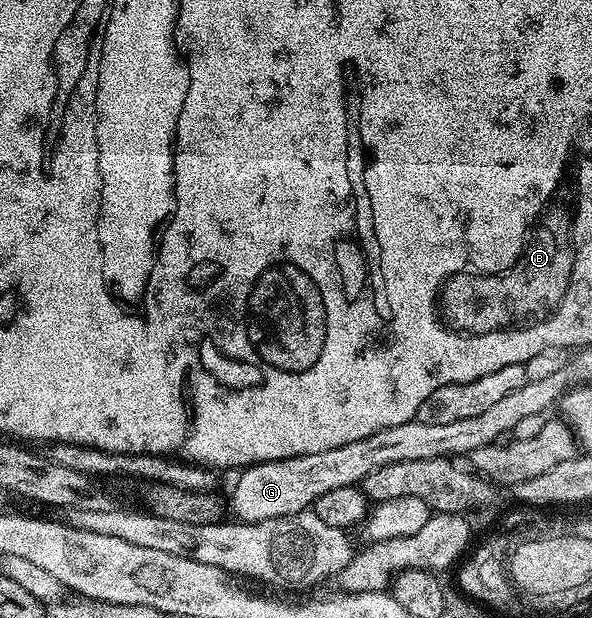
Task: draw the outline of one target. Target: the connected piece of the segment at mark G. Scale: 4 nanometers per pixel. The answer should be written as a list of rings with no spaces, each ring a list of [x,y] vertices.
[[[543,377],[541,381],[532,381],[531,383],[525,383],[520,385],[520,389],[515,389],[512,393],[507,393],[507,395],[501,401],[495,401],[495,403],[490,406],[489,409],[484,409],[484,413],[479,413],[476,417],[468,417],[465,421],[452,421],[449,425],[428,425],[427,423],[422,423],[417,417],[410,419],[404,425],[392,425],[388,429],[384,429],[380,433],[372,433],[368,437],[364,437],[360,441],[352,441],[352,445],[340,445],[337,449],[324,449],[324,453],[308,453],[307,455],[301,455],[300,457],[292,457],[291,459],[277,459],[271,463],[255,463],[250,467],[243,468],[239,472],[239,479],[234,487],[232,493],[232,505],[230,501],[230,511],[233,511],[233,518],[237,522],[241,523],[256,523],[262,521],[268,521],[269,518],[280,518],[288,517],[292,514],[300,514],[302,511],[313,508],[314,502],[318,497],[324,493],[328,493],[329,490],[342,489],[345,486],[357,487],[363,480],[368,477],[370,473],[376,472],[378,469],[382,469],[386,465],[393,465],[400,461],[420,461],[421,458],[444,458],[444,457],[458,457],[456,455],[462,455],[462,457],[468,457],[471,452],[476,449],[484,449],[484,445],[492,445],[493,443],[499,442],[503,437],[509,436],[510,430],[513,427],[518,427],[522,423],[522,419],[530,419],[533,415],[538,415],[541,411],[551,410],[555,406],[554,402],[550,399],[550,385],[552,385],[552,379],[548,377]]]

